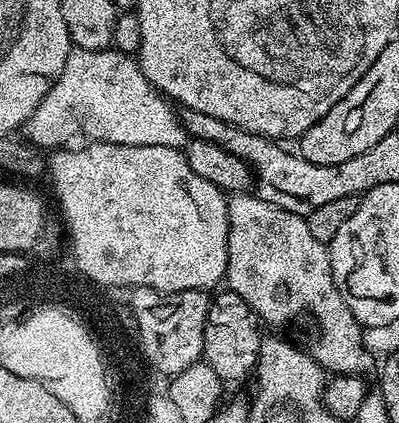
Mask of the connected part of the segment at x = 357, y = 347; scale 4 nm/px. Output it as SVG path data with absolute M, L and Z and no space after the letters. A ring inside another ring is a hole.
M255 194L228 196L228 274L227 291L240 295L266 325L288 324L299 316L313 316L320 340L310 345L312 357L329 373L341 376L364 376L372 368L372 356L364 345L365 329L354 318L350 306L340 297L330 270L328 246L310 234L305 217L282 210Z

